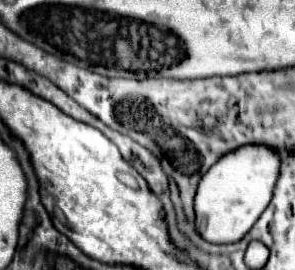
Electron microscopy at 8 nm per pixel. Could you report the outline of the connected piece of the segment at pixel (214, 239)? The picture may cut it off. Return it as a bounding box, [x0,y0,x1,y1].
[195,145,277,245]

